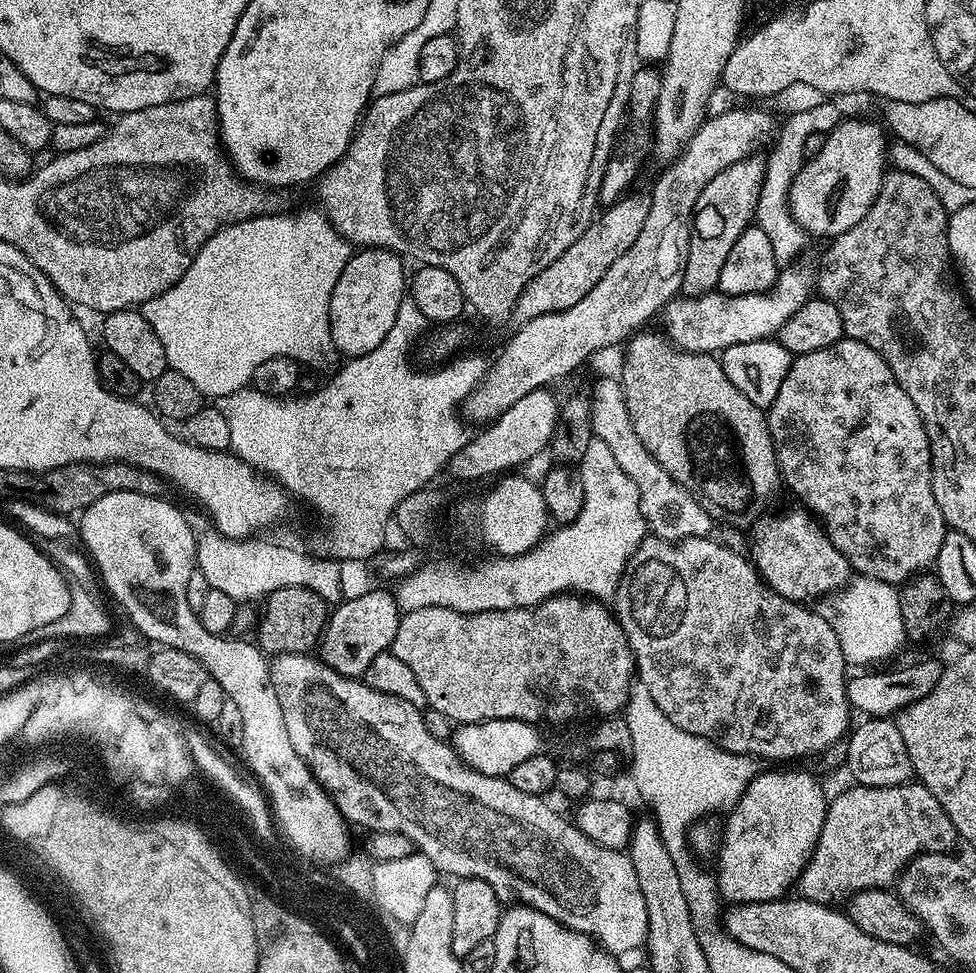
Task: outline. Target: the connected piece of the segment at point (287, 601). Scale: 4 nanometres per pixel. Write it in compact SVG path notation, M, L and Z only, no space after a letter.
M286 586L285 589L274 590L263 601L262 611L255 625L255 639L268 654L282 652L311 653L320 643L324 628L328 624L330 604L312 590L302 586Z

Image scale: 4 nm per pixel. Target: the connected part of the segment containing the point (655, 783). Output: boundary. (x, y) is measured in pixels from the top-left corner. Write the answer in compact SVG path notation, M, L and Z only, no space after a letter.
M639 682L633 683L622 718L632 739L630 753L636 788L641 798L656 811L654 819L682 878L682 894L686 894L686 906L690 906L692 923L697 926L708 924L716 915L716 919L721 915L722 901L715 875L707 876L695 864L697 861L690 851L690 829L697 820L712 814L708 812L723 813L740 801L756 777L757 757L727 752L698 734L690 734L674 726L674 722L670 722L670 718L658 710L658 702L650 698L650 690Z

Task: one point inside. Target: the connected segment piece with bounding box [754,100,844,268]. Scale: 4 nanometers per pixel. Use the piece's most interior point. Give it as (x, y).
(787, 156)

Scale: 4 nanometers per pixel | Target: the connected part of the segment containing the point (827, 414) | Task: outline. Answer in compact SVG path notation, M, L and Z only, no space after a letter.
M845 338L834 346L826 346L826 350L814 350L810 354L795 357L786 374L786 382L782 382L781 388L778 389L778 398L774 398L774 402L766 410L766 415L770 438L776 451L776 461L780 467L781 481L801 500L797 501L824 525L830 542L834 542L834 546L842 550L853 573L869 580L881 580L882 583L900 586L935 565L938 550L942 550L946 525L938 502L934 502L932 451L928 445L928 432L914 402L910 402L910 394L906 394L906 390L898 386L890 366L877 352L870 350L870 346L862 342Z

